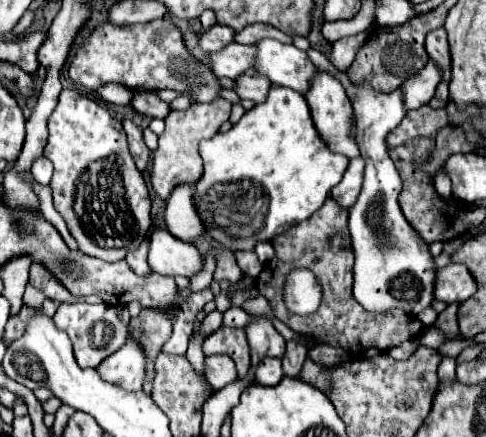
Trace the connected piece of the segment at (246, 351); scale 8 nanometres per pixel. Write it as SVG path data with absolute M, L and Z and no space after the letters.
M220 327L203 343L205 356L226 354L236 363L238 375L244 377L250 367L250 347L243 328Z

